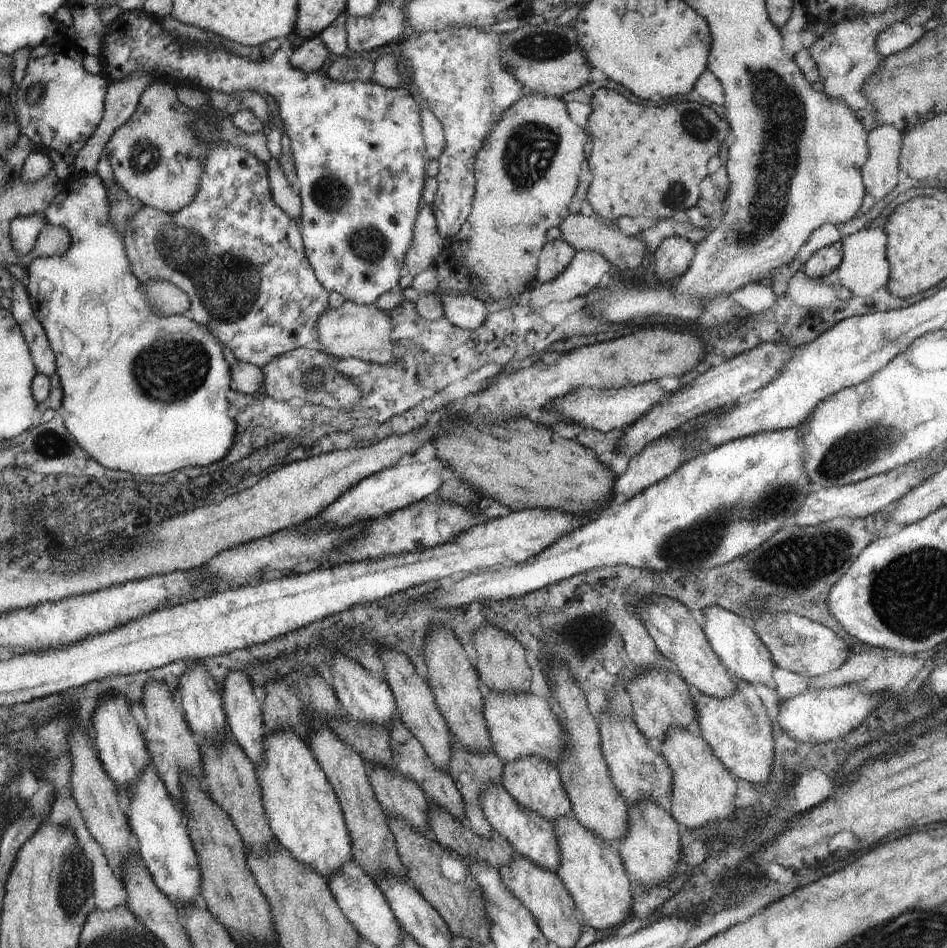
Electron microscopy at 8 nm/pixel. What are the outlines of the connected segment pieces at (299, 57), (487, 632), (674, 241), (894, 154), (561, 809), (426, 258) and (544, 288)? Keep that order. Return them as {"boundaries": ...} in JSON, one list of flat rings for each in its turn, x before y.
{"boundaries":[[[311,37,305,41,290,55,290,64,305,73,315,73,323,70,331,60,334,53,328,50,324,41,319,37]],[[486,624,484,628,478,628,471,638,474,650,477,654,475,669,485,690,496,691,497,693,521,693,530,691,532,684,532,670,524,659,524,648,520,642,510,636,508,632]],[[670,237,654,253,654,274,660,284,670,284,682,276,692,264,695,244,680,237]],[[890,125,876,126,867,136,869,155,861,177,868,194,882,200,898,183,899,156,903,133]],[[530,755,503,763,503,787,523,806,552,822,559,816,570,816,573,806,563,787,555,764,541,756]],[[422,202,413,225,413,239,405,254,405,272,413,277,433,266,435,259,445,249,446,240,437,229,431,205]],[[593,250,576,251,572,262,554,280,537,283,530,294,529,305,534,308,542,308,554,300,558,302,568,302,576,296,586,296,596,287,602,286,608,278,610,261,599,252]]]}

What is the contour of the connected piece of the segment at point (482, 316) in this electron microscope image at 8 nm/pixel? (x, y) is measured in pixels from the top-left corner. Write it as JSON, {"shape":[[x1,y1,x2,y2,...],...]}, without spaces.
{"shape":[[436,292,441,300,444,316,454,326,476,330,486,320,486,304,468,293]]}

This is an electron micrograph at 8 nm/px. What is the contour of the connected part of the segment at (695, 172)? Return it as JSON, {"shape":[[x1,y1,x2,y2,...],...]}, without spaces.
{"shape":[[595,90,591,97,592,114,588,118,586,130,590,132,593,147,590,152,590,172,593,180,589,184,586,200,594,209,595,214,601,219,613,220,618,216,644,216,648,219,656,219,657,221,673,217,677,212,685,212,693,206,697,206,699,200,699,184,708,177,708,161,718,150,720,150,720,142,724,140,724,136,731,137,730,127,726,120,722,120,712,108,704,106,704,104,696,104,696,102,678,102,678,104,668,104,668,106,644,106,644,104,636,104,626,99,623,95,612,90]]}

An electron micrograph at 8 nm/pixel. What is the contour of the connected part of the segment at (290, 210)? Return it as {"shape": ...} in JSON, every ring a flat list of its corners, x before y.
{"shape":[[277,158,267,162,271,195,276,206,279,206,292,220,298,222,301,215,301,198,279,167]]}

